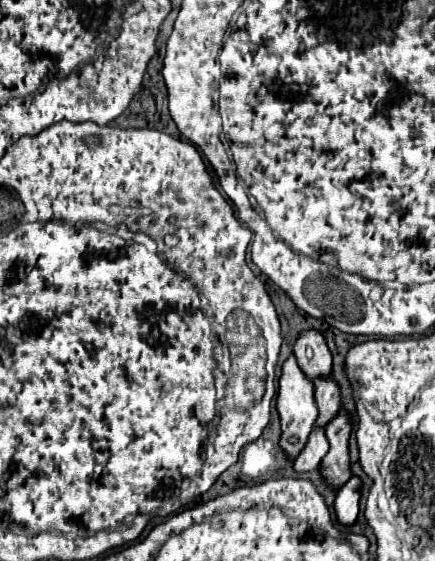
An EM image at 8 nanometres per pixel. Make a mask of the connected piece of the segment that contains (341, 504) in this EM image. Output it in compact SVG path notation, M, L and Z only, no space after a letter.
M351 477L339 491L335 497L335 513L337 513L337 521L345 527L353 525L357 521L359 515L359 487L361 481L359 477Z

